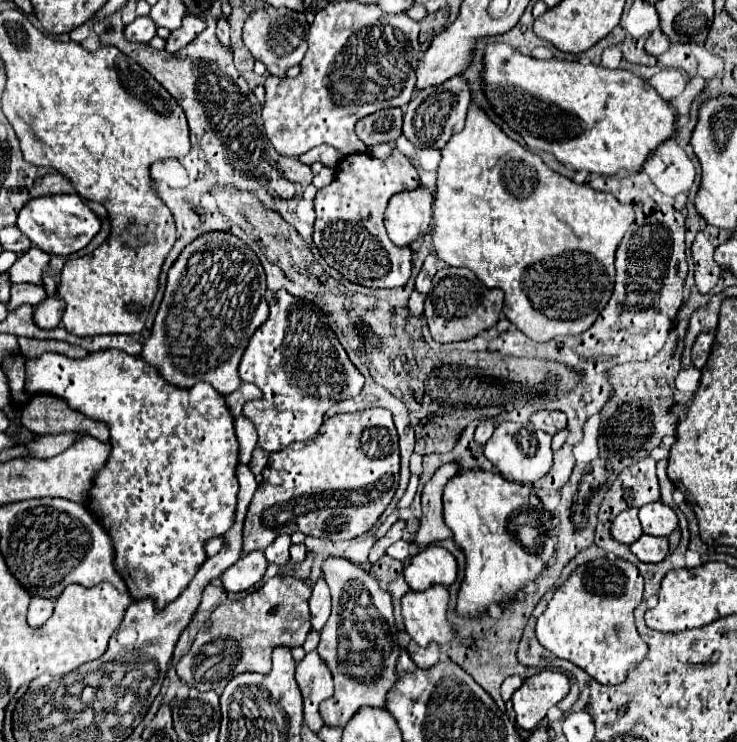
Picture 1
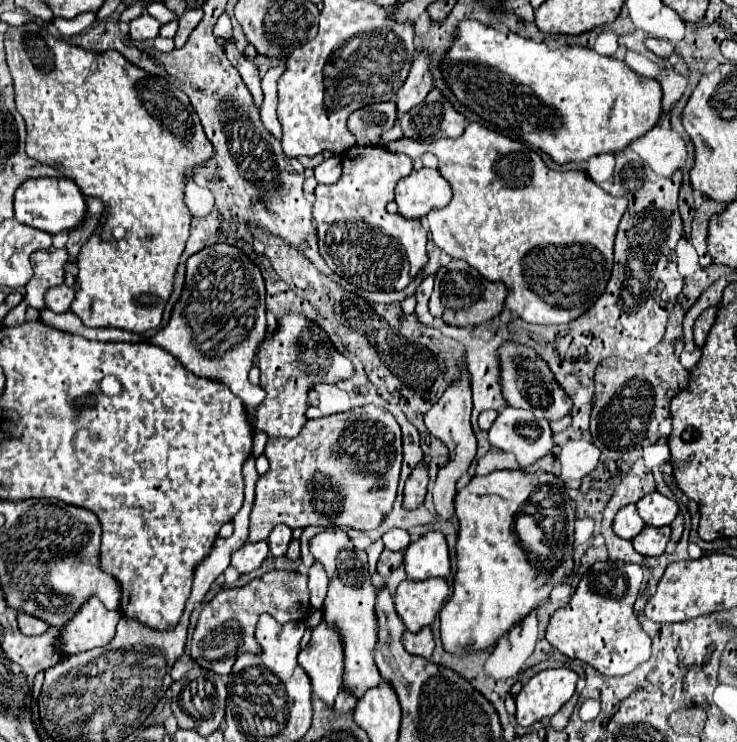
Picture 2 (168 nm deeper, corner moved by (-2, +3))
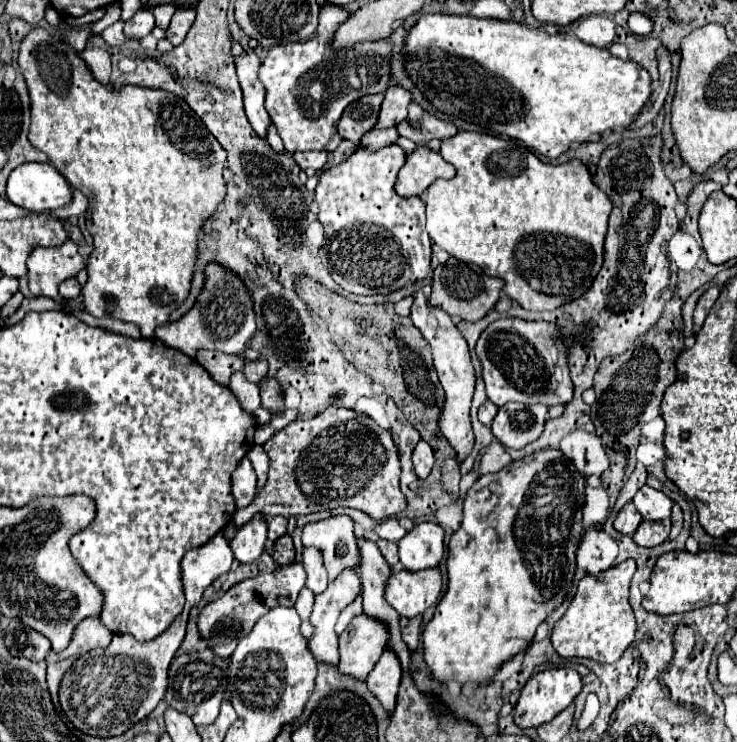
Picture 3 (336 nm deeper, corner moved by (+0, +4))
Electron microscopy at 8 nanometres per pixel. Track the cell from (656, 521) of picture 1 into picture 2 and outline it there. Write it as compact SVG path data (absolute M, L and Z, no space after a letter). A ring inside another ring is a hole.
M653 492L653 494L647 494L645 498L641 498L637 502L637 510L647 526L667 526L673 522L673 518L679 512L677 502L669 500L667 496L663 496L659 492Z

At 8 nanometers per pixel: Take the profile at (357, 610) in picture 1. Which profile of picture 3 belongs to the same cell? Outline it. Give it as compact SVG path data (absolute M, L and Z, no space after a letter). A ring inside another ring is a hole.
M347 515L305 525L303 545L317 547L323 553L329 581L335 581L335 577L345 569L357 569L361 565L359 545L353 535L353 521Z

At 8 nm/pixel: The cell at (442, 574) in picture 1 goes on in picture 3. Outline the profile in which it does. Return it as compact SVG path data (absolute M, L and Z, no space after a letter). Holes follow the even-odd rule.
M431 521L415 525L413 531L409 531L403 541L399 541L399 559L407 571L437 567L443 551L443 529Z

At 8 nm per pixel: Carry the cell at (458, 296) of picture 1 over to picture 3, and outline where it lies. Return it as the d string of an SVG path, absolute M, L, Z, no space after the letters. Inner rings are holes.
M449 257L449 263L439 265L433 273L433 291L431 291L429 303L431 307L441 307L445 313L455 315L463 321L479 321L495 307L495 303L499 301L501 289L503 289L501 279L487 277L483 269L479 269L477 265L471 265L471 263L465 265L463 261Z

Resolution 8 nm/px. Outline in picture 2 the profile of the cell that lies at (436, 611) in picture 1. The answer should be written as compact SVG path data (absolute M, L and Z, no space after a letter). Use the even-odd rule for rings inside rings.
M407 578L397 586L395 610L407 630L419 632L435 620L447 594L449 586L445 578L429 578L421 582Z

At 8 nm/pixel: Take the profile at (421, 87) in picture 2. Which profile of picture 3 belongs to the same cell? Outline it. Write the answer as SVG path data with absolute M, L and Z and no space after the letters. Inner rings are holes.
M391 85L385 91L385 99L379 111L379 123L377 127L393 127L401 123L407 117L407 105L411 103L411 91L403 85Z

